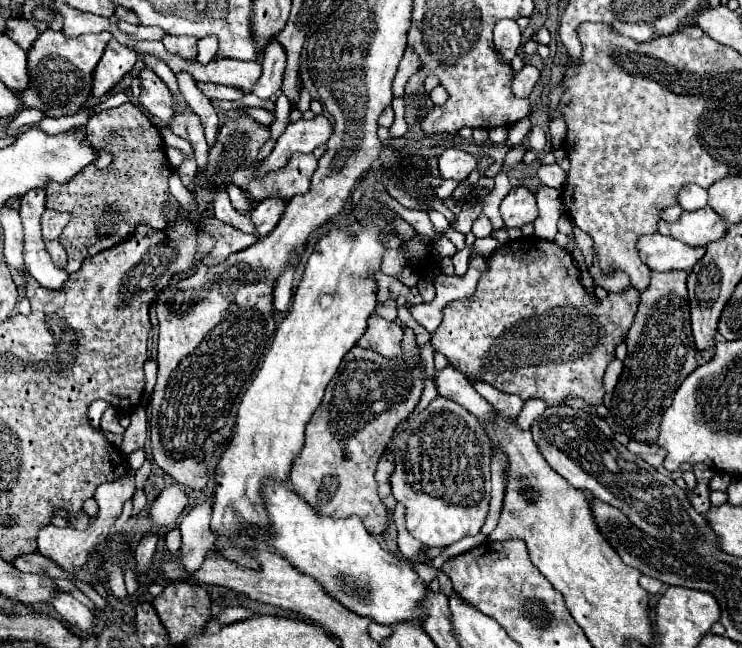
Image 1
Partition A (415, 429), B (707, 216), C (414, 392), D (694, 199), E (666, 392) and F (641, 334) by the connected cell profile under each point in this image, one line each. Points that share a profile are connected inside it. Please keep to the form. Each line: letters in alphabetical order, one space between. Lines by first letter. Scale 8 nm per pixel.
A
B
C
D
E F

